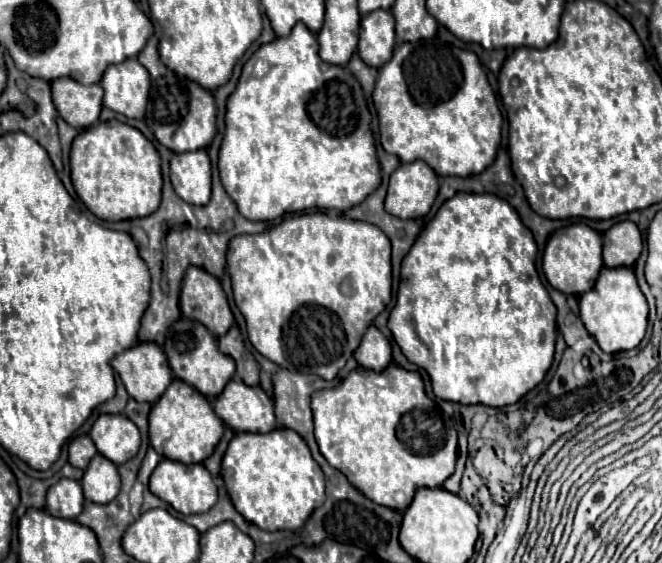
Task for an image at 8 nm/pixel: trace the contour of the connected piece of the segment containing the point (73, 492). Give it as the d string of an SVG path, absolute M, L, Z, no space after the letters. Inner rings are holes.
M69 478L59 480L47 492L47 512L51 516L75 520L79 516L79 512L83 510L83 502L85 502L85 498L83 498L81 484L75 480L69 480Z

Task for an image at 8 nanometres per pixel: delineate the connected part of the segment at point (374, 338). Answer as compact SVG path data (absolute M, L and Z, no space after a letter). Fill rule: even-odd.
M369 326L359 348L355 350L355 360L369 370L383 372L391 364L391 344L389 340L375 328Z

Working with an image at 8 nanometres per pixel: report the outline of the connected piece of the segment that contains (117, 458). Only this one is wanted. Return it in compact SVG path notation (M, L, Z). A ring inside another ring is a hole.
M103 414L99 416L89 432L99 454L107 456L113 464L125 464L135 458L141 436L137 426L125 414Z

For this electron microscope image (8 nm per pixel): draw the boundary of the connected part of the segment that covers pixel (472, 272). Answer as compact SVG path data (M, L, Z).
M459 192L451 200L447 200L435 214L435 218L425 226L425 230L419 234L415 244L411 246L409 254L403 258L401 264L401 278L399 278L399 292L397 292L397 304L391 310L389 316L389 330L399 344L401 352L405 358L419 368L425 368L427 374L431 376L433 384L433 394L441 400L449 402L459 402L459 404L485 404L493 408L503 408L509 404L519 402L529 390L533 390L549 372L553 364L553 354L555 354L555 338L557 338L557 308L551 302L545 286L539 280L537 268L535 268L535 256L537 256L537 244L527 226L523 226L521 218L517 212L505 202L499 200L491 194L465 194Z

